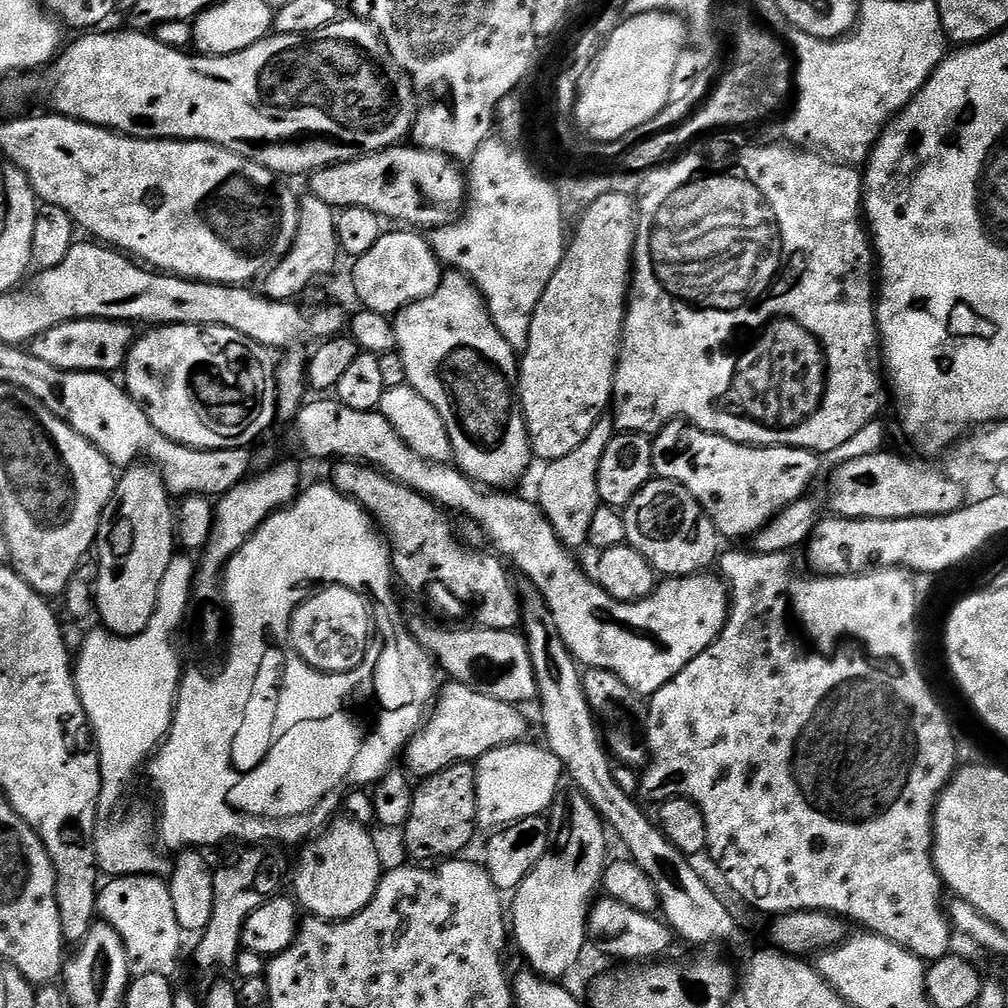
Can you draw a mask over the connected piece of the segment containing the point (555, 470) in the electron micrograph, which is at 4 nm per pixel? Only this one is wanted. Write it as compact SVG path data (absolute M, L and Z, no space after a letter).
M602 418L586 434L586 438L570 454L557 460L549 460L543 465L544 473L540 476L540 509L548 515L552 529L560 535L560 540L570 550L575 544L588 544L588 531L592 528L592 519L596 509L601 507L598 494L598 468L602 466L602 454L610 446L614 435L614 424L611 419Z

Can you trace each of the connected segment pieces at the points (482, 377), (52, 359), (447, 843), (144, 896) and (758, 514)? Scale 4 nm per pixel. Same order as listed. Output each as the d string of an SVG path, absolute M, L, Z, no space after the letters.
M455 270L445 271L438 290L434 290L434 294L430 294L424 300L408 304L401 312L395 313L394 323L396 325L396 352L399 353L402 365L405 366L407 385L409 388L413 388L418 394L422 394L422 398L426 398L426 402L430 402L430 406L434 406L434 410L438 410L438 414L444 419L444 425L450 434L455 467L459 468L464 475L471 478L474 483L483 486L485 489L515 489L512 487L527 474L528 467L534 464L532 443L528 441L528 427L524 421L524 411L520 405L520 394L518 391L518 353L512 348L510 342L495 328L482 293L463 273Z
M65 320L31 341L33 356L67 372L103 372L123 369L129 348L134 343L133 325L119 320Z
M471 763L455 764L438 774L419 781L412 793L412 809L406 827L403 829L407 855L416 862L440 862L445 858L456 858L472 840L471 824L477 823L476 815L476 770Z
M117 876L99 889L96 911L99 919L122 938L129 961L140 967L141 973L175 977L180 964L182 929L174 912L171 887L159 876Z
M687 422L666 424L652 440L653 473L685 488L712 519L721 537L732 540L755 537L786 506L807 493L804 491L820 470L822 460L815 452L739 444Z

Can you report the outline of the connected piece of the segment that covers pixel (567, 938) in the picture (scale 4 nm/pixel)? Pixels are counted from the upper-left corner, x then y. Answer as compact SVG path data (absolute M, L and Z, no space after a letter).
M573 794L564 804L564 821L560 829L555 829L554 843L548 853L536 863L536 868L515 889L516 901L510 904L510 928L514 933L514 944L520 947L522 955L528 959L527 967L553 982L559 981L580 960L584 943L589 943L588 919L590 905L597 895L604 879L604 870L609 863L608 840L604 837L606 825L596 807L586 797Z

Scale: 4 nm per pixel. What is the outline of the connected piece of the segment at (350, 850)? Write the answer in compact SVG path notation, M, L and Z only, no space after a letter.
M351 818L340 819L333 819L315 839L303 845L300 865L294 868L294 899L309 917L317 920L335 922L357 916L372 901L380 884L382 852L376 849L368 833L371 831Z

